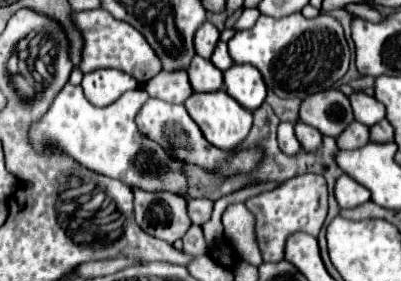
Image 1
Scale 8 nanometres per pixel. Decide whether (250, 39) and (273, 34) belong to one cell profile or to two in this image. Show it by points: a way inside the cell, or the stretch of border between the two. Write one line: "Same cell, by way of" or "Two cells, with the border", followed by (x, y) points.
Same cell, by way of (262, 42)

